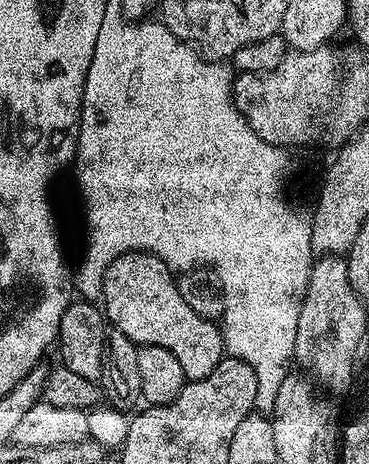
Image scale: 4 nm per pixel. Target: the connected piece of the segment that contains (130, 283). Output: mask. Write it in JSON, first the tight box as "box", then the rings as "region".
{"box":[102,251,225,380],"region":[[[125,251],[106,269],[102,310],[107,322],[115,330],[126,333],[133,343],[170,349],[170,353],[178,357],[178,365],[182,365],[185,380],[214,373],[220,360],[225,358],[221,328],[213,320],[198,317],[198,313],[182,301],[172,268],[146,251]]]}

